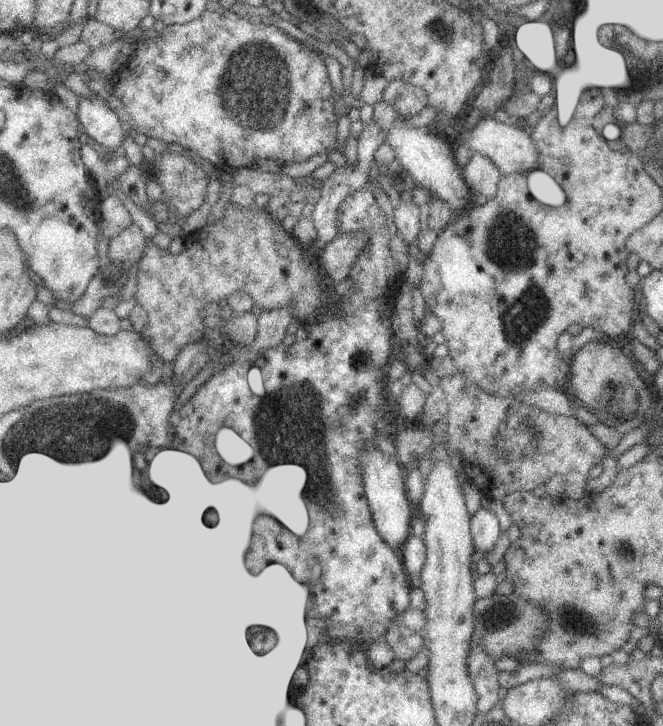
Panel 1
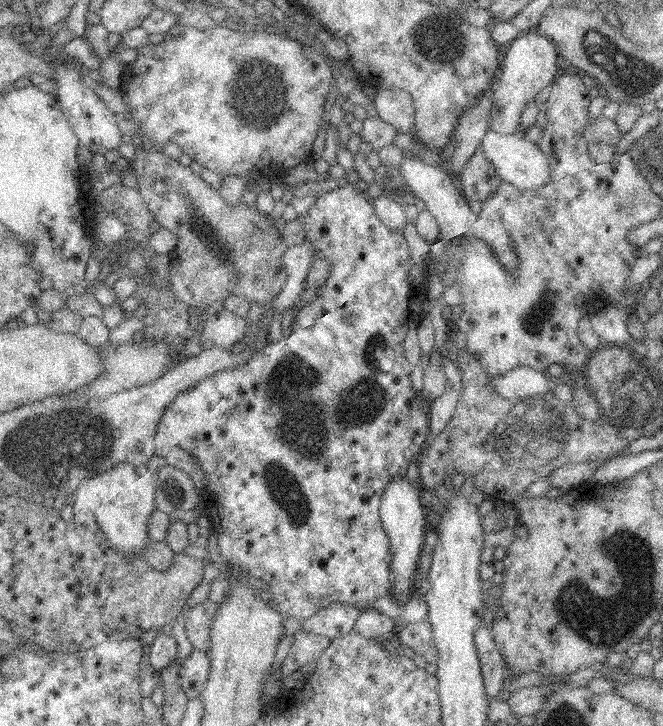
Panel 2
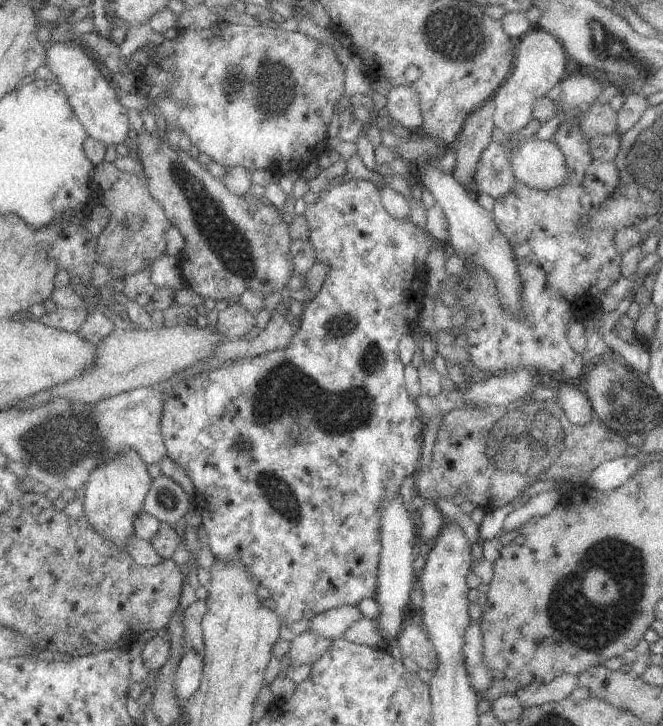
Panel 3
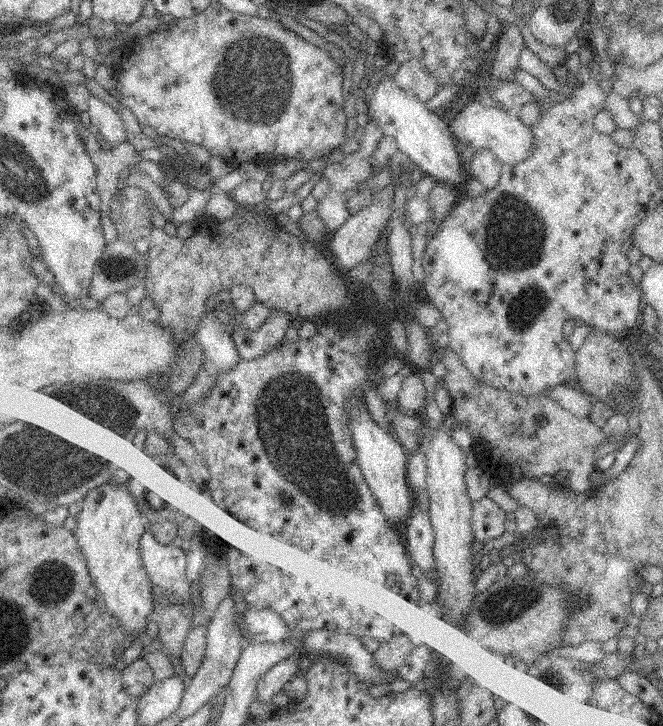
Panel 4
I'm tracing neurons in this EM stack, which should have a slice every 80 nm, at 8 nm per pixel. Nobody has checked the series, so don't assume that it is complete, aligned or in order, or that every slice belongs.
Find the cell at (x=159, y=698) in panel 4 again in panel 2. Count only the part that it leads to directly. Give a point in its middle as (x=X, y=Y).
(x=194, y=674)

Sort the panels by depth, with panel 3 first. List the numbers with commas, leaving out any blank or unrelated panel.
3, 2, 1, 4

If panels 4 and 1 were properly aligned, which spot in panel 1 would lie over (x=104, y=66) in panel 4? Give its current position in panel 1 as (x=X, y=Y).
(x=100, y=74)

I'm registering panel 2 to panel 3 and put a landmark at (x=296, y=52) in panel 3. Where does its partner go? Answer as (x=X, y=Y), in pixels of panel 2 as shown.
(x=287, y=57)

